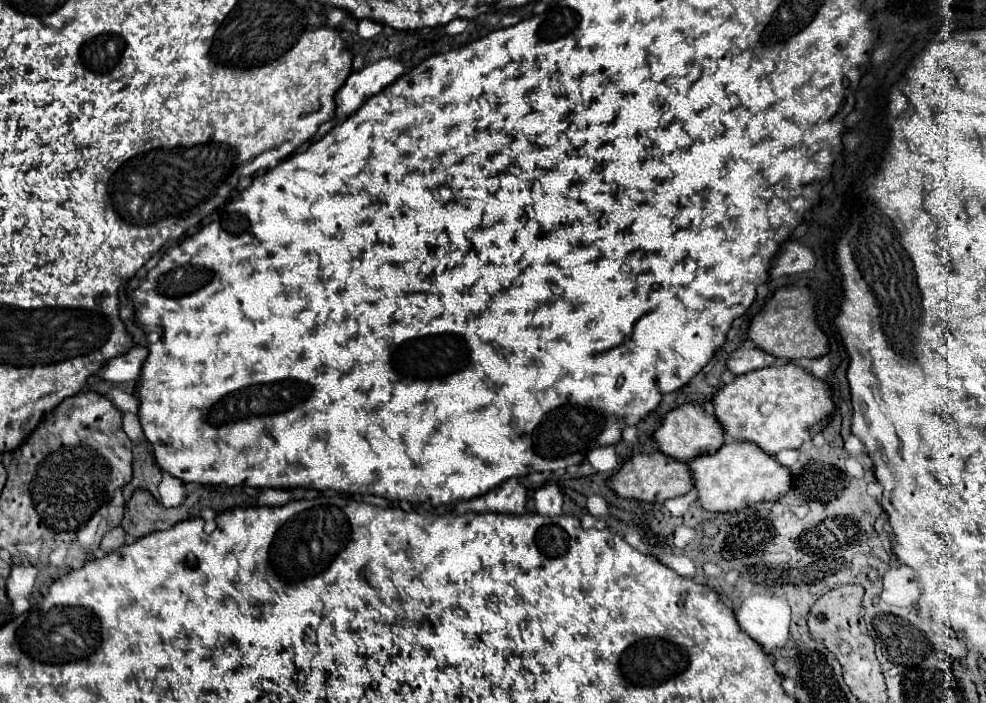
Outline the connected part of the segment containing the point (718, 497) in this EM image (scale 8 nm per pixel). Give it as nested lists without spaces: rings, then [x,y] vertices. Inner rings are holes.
[[[727,442],[715,454],[691,460],[689,466],[699,492],[699,502],[711,512],[737,512],[757,502],[777,500],[791,490],[791,472],[753,442]]]

